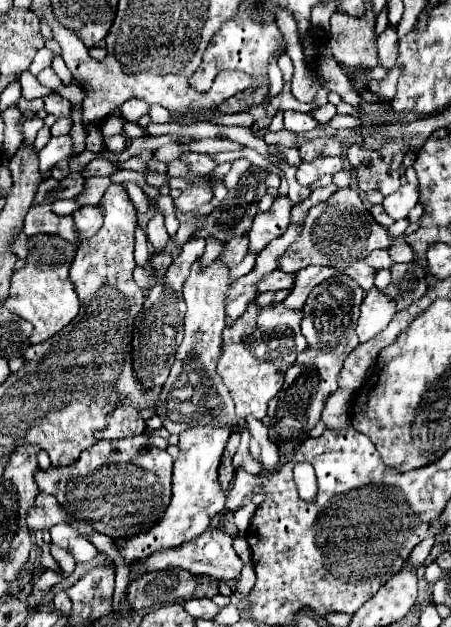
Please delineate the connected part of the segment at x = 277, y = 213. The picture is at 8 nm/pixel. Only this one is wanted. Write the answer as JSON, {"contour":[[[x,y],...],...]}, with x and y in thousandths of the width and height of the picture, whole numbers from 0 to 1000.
{"contour":[[[621,311],[608,317],[608,327],[594,337],[572,340],[572,346],[563,346],[563,359],[550,372],[559,404],[576,404],[603,381],[621,378],[639,365],[643,337],[647,321],[639,317],[639,311]]]}

